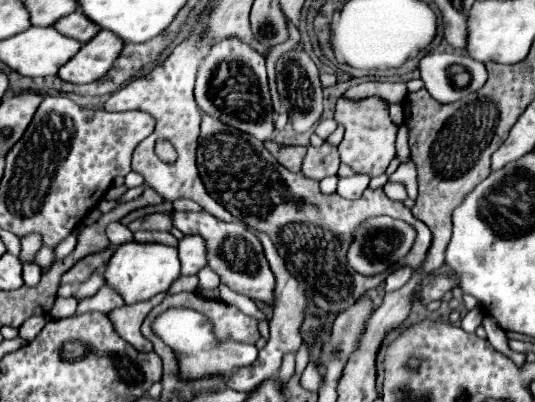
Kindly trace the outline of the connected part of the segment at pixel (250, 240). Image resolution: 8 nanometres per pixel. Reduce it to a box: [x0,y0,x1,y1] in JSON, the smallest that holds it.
[172,210,274,304]

